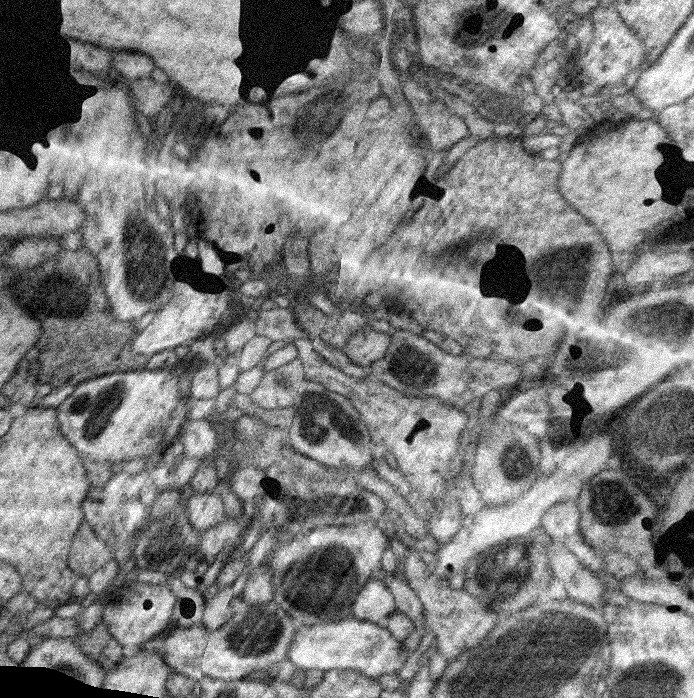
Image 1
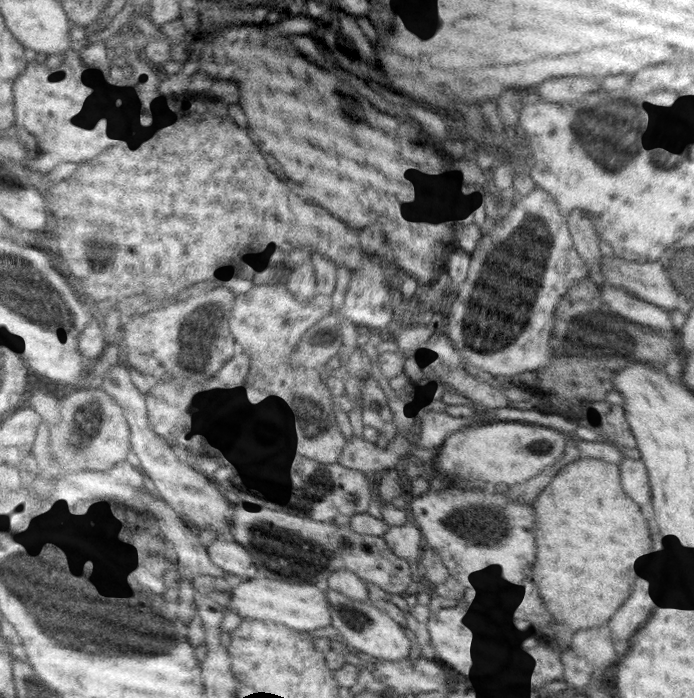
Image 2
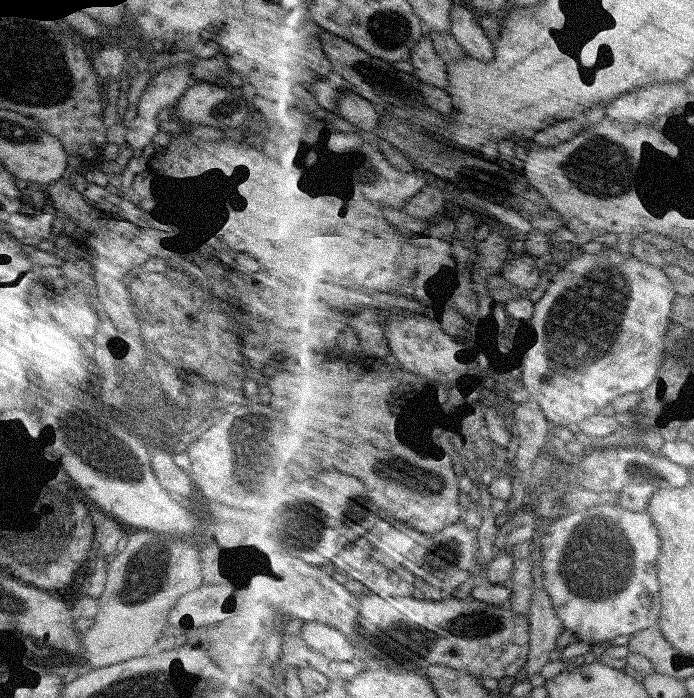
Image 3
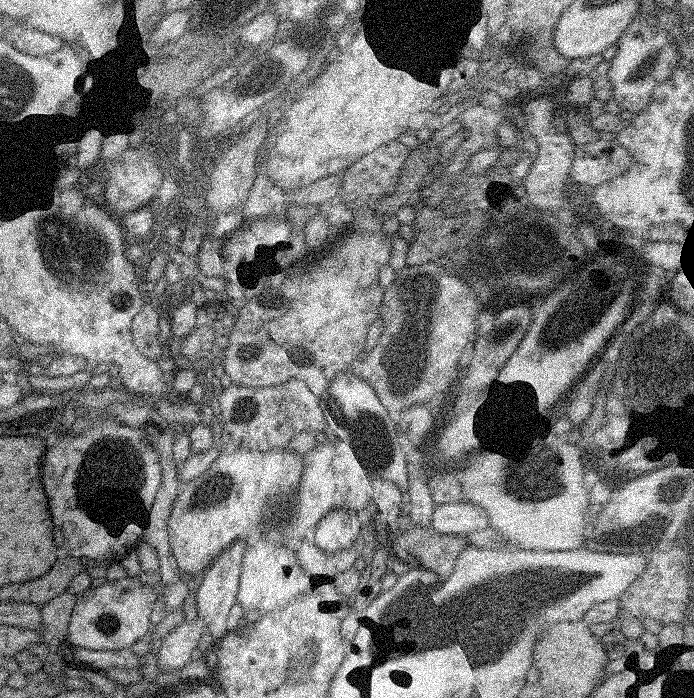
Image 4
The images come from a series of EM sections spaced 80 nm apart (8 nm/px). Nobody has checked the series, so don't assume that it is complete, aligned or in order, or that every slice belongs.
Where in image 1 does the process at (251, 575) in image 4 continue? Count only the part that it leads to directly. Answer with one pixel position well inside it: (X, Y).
(353, 644)

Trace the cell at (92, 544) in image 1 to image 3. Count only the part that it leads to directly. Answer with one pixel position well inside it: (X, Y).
(652, 643)

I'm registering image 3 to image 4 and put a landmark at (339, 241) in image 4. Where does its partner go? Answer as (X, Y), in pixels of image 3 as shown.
(324, 348)

